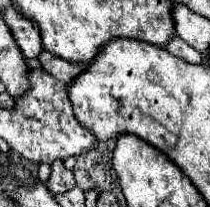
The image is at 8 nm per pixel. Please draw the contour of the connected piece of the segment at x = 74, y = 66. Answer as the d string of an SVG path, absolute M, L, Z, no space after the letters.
M41 51L39 63L45 71L49 71L51 75L55 75L59 81L65 81L65 83L69 83L73 77L77 77L81 71L87 69L87 63L71 63L65 59L57 59L49 51Z

